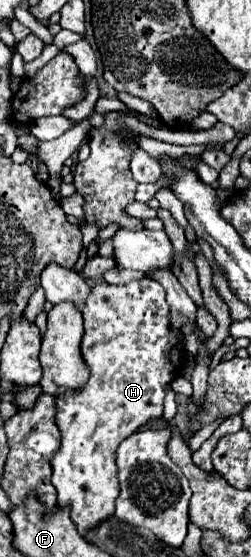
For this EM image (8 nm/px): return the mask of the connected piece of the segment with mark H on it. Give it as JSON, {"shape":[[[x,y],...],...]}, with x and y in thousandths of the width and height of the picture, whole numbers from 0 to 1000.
{"shape":[[[614,501],[518,504],[502,512],[438,512],[398,504],[367,515],[343,537],[327,641],[359,659],[359,684],[327,702],[255,702],[223,713],[223,763],[247,777],[247,799],[207,824],[207,871],[231,882],[231,910],[271,910],[311,953],[343,961],[454,925],[454,899],[478,885],[462,856],[462,803],[518,785],[550,767],[582,763],[598,749],[645,749],[653,695],[693,680],[693,670],[725,659],[717,637],[733,634],[725,605],[677,587],[669,544],[653,515]]]}

